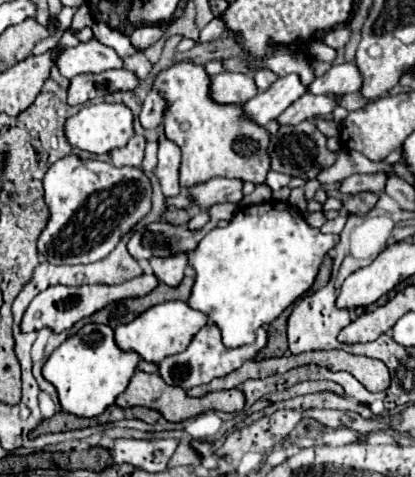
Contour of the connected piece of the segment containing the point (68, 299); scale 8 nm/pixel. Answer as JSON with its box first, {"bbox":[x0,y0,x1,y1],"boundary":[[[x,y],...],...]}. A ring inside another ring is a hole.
{"bbox":[22,273,158,333],"boundary":[[[142,273],[142,277],[134,277],[134,281],[124,281],[122,285],[78,285],[78,287],[66,287],[66,285],[54,285],[42,293],[38,293],[28,311],[24,313],[22,319],[22,329],[24,331],[38,331],[42,327],[50,327],[56,333],[62,333],[70,329],[76,321],[90,317],[92,313],[100,311],[108,303],[128,299],[128,297],[144,297],[152,289],[156,289],[158,279],[152,273]]]}

